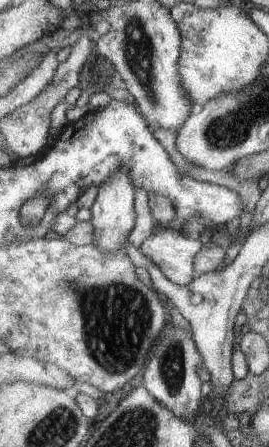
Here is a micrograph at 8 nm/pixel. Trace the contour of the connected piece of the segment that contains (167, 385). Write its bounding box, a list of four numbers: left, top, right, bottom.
[143,321,204,421]

